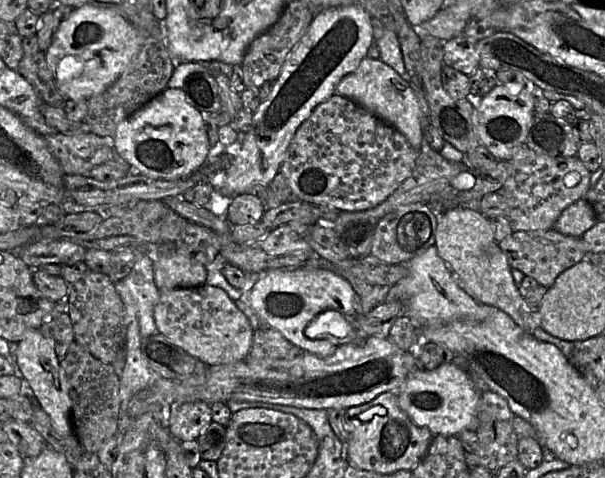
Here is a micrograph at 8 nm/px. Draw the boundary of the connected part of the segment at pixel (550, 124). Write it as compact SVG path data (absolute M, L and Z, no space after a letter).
M551 113L535 115L530 124L525 145L548 157L573 157L582 141L575 126Z

